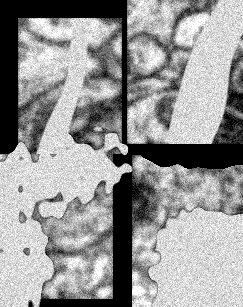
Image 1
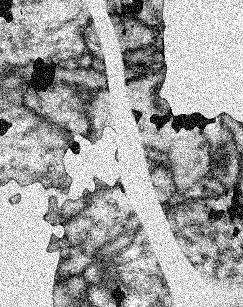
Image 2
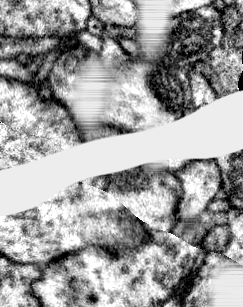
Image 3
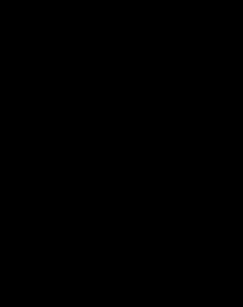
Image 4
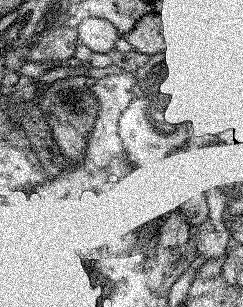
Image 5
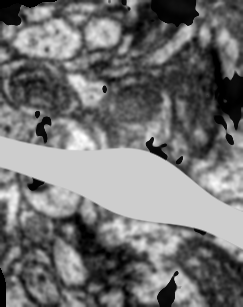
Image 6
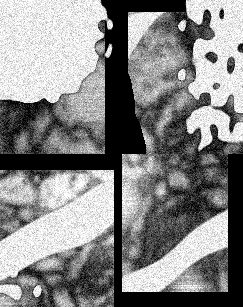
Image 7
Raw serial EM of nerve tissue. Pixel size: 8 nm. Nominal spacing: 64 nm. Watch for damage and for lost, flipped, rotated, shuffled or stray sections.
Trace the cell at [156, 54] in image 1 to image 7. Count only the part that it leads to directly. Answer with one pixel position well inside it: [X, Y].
[13, 188]

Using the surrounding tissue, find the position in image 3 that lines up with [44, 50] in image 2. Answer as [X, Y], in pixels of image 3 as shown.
[61, 19]

